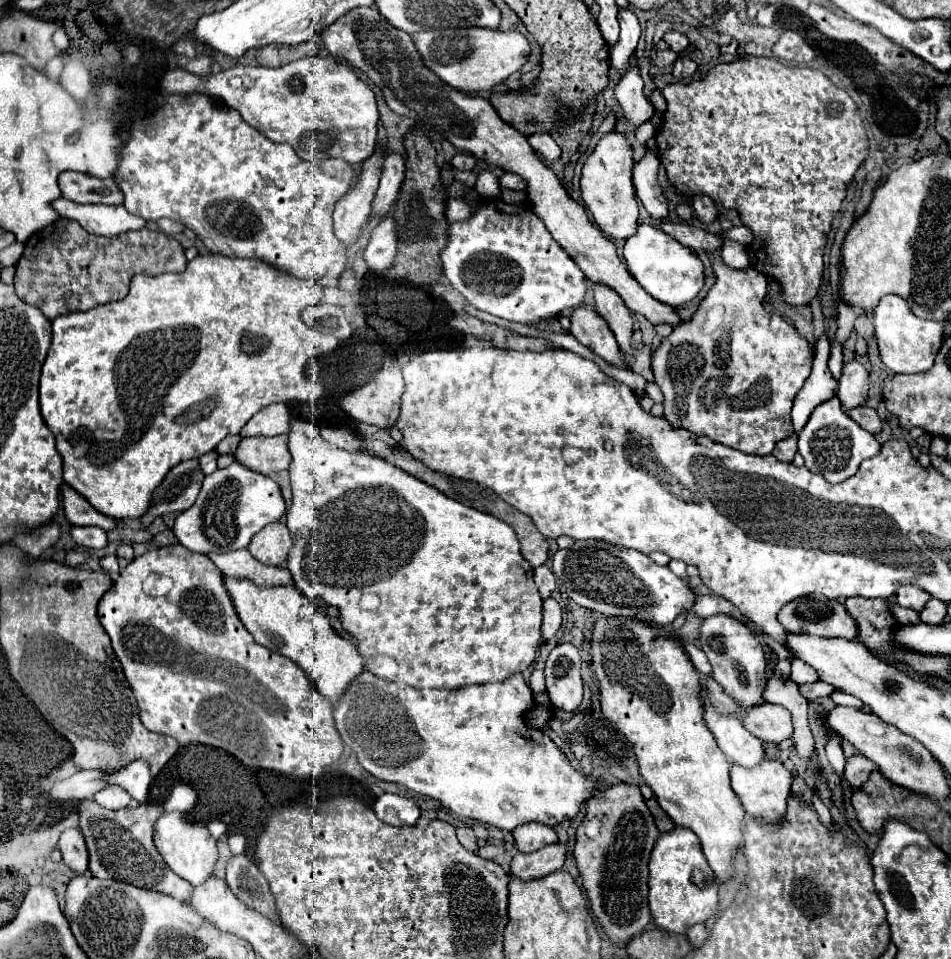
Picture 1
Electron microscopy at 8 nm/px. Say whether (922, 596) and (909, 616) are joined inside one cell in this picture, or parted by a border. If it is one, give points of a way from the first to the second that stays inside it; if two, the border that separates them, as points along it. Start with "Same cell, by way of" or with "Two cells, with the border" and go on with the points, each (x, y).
Two cells, with the border (894, 599), (902, 607), (915, 609), (919, 612)

